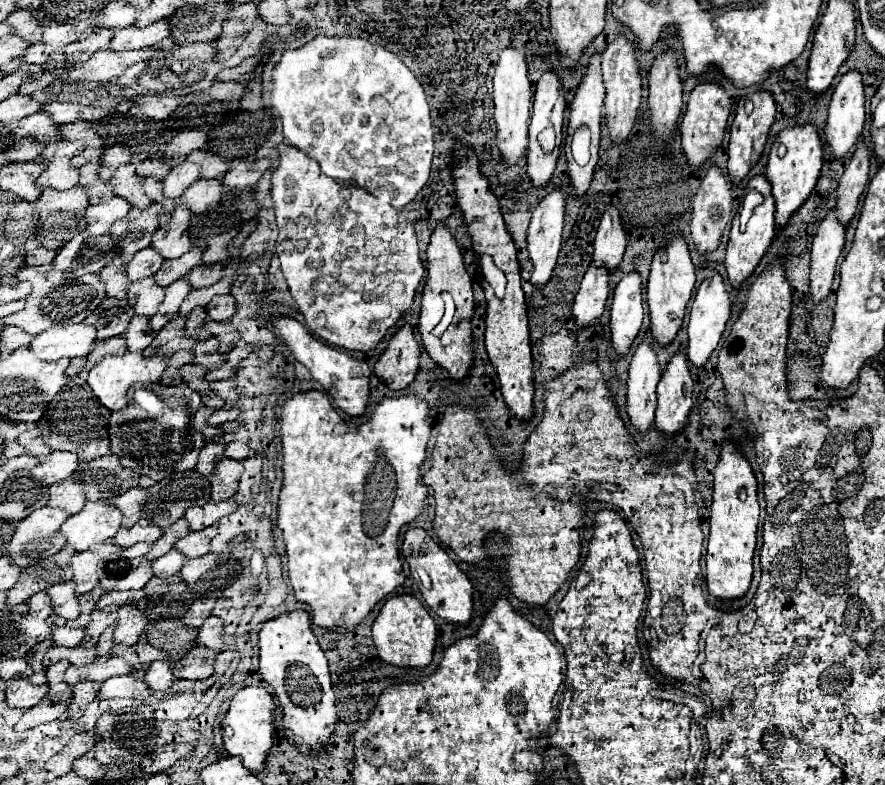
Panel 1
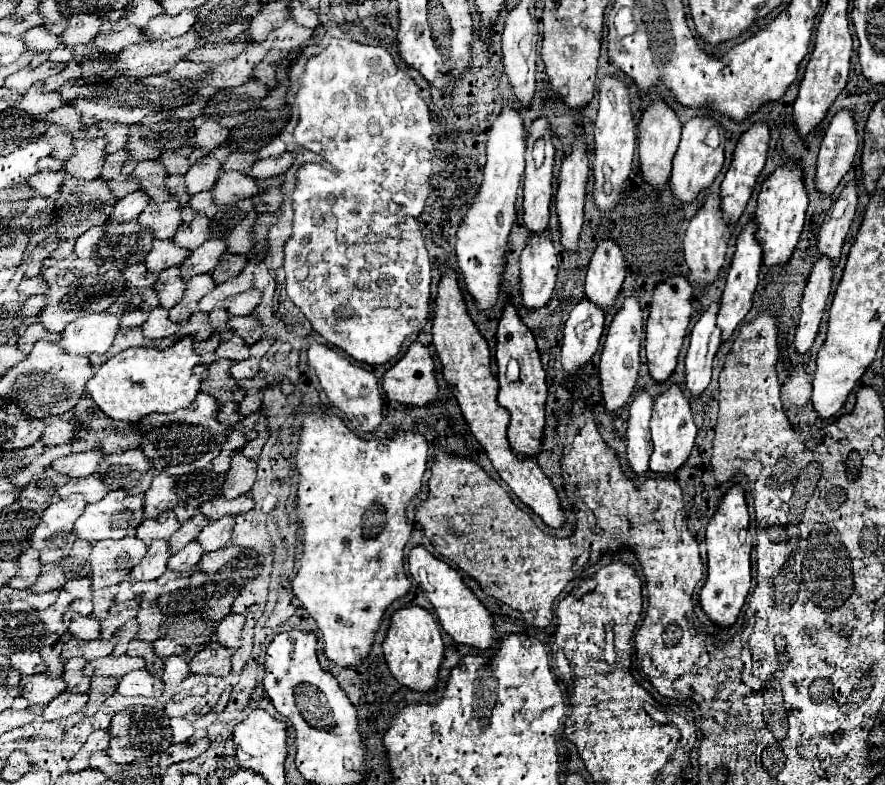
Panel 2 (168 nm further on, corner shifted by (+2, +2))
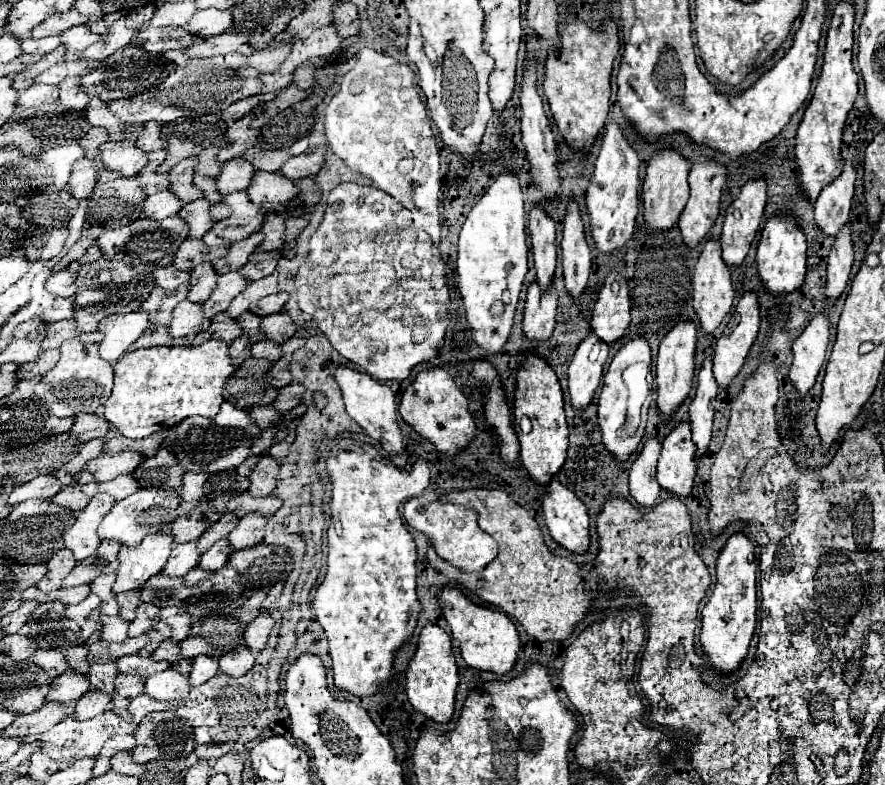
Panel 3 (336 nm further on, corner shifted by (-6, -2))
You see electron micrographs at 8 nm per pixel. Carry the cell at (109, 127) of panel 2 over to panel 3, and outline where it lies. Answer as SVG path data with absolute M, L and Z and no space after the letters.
M156 121L146 123L144 133L138 137L136 145L144 151L156 151L156 149L164 149L166 147L166 139L162 139L162 125Z

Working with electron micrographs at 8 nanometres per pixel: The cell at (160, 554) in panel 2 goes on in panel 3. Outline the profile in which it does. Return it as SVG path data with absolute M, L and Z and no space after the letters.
M196 541L176 545L162 573L164 573L164 575L170 575L170 577L184 577L190 569L194 569L194 567L198 565L200 555L202 555L202 553L198 551Z

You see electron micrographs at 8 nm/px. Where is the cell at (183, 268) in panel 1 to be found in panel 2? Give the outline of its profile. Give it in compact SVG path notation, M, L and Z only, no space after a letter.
M208 239L206 243L202 243L202 247L194 249L192 255L182 265L178 265L178 269L182 271L182 279L188 281L198 273L212 273L224 251L226 251L224 239Z

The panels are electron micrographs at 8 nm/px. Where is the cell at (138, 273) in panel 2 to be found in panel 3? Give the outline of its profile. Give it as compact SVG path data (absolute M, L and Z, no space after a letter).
M168 265L168 267L164 267L164 269L158 269L158 271L154 273L154 277L156 277L156 285L172 291L172 289L176 289L176 287L182 285L182 283L188 283L190 273L188 273L188 271L176 271L172 265Z

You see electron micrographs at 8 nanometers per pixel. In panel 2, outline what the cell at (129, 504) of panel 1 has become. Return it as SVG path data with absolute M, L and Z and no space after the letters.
M160 473L154 477L150 489L144 493L144 515L146 517L158 517L164 511L170 511L172 507L176 507L178 499L176 493L172 491L174 487L174 477Z

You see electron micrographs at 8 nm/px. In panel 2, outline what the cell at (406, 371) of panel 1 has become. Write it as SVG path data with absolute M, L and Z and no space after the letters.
M414 341L406 353L382 375L382 387L388 399L404 405L428 405L438 397L434 379L434 361L430 351Z

